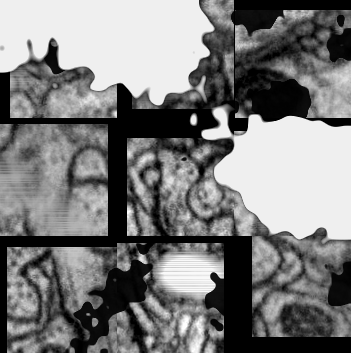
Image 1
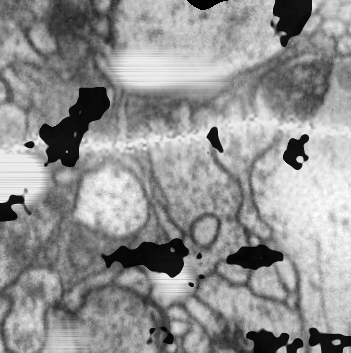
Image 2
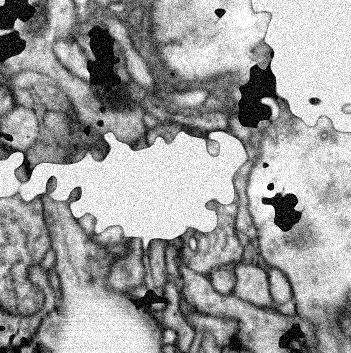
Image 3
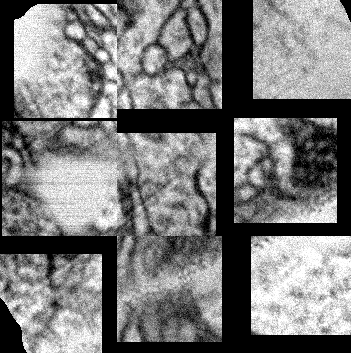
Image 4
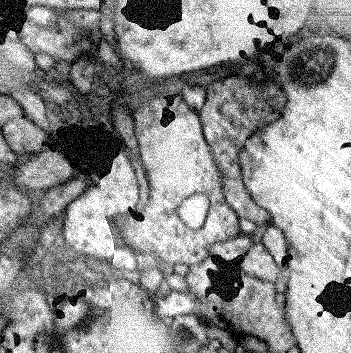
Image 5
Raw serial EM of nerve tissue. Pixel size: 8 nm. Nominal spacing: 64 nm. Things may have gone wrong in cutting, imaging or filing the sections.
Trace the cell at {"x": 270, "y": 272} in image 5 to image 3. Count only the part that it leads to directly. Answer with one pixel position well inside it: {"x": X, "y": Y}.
{"x": 253, "y": 284}

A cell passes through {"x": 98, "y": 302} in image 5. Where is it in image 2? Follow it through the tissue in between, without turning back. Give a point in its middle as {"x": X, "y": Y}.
{"x": 133, "y": 278}

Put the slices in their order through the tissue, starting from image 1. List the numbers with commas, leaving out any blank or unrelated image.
1, 3, 4, 2, 5

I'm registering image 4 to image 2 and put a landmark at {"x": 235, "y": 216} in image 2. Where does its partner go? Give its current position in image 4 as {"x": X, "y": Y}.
{"x": 189, "y": 102}

